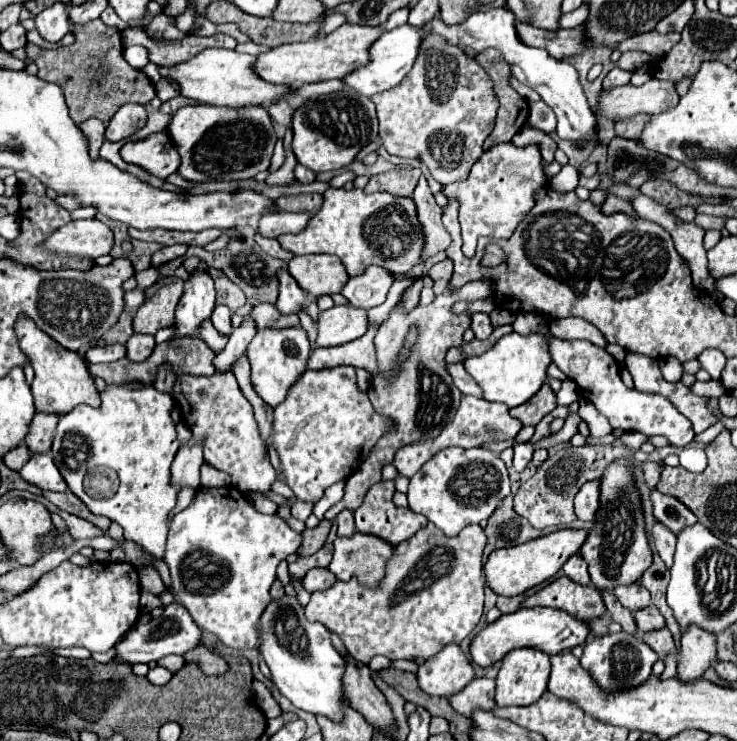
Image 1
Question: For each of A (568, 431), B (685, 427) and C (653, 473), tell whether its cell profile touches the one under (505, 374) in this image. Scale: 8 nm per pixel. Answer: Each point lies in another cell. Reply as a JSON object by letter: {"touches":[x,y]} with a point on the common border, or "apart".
{"A":"apart","B":{"touches":[541,333]},"C":"apart"}

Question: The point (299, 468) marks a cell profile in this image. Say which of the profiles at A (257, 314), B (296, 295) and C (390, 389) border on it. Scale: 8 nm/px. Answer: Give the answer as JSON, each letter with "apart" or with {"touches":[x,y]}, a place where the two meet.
{"A":"apart","B":"apart","C":{"touches":[379,438]}}

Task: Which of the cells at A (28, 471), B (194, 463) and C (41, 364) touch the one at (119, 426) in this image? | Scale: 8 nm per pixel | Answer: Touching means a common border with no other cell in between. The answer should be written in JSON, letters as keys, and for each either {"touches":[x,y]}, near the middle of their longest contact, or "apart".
{"A":{"touches":[58,470]},"B":{"touches":[171,466]},"C":{"touches":[84,404]}}

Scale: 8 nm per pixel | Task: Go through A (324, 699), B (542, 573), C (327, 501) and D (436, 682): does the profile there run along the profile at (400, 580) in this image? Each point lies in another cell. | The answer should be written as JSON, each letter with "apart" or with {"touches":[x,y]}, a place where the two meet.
{"A":{"touches":[315,621]},"B":{"touches":[483,575]},"C":"apart","D":{"touches":[441,649]}}

